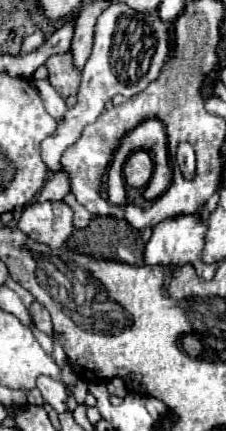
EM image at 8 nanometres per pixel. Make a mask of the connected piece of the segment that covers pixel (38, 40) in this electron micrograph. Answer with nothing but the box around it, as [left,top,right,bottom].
[19,31,43,55]

